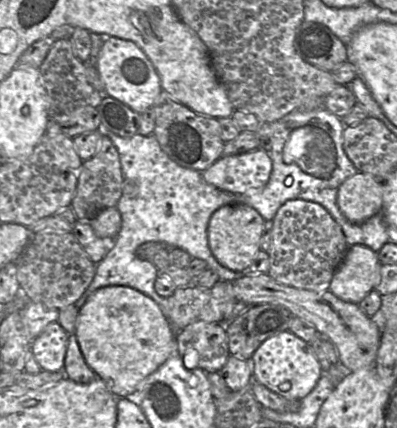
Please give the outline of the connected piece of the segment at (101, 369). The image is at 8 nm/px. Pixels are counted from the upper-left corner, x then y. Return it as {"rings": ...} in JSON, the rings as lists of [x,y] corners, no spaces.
{"rings":[[[105,286],[93,292],[79,310],[75,335],[88,366],[118,398],[136,401],[140,384],[177,354],[174,330],[160,306],[128,286]]]}

